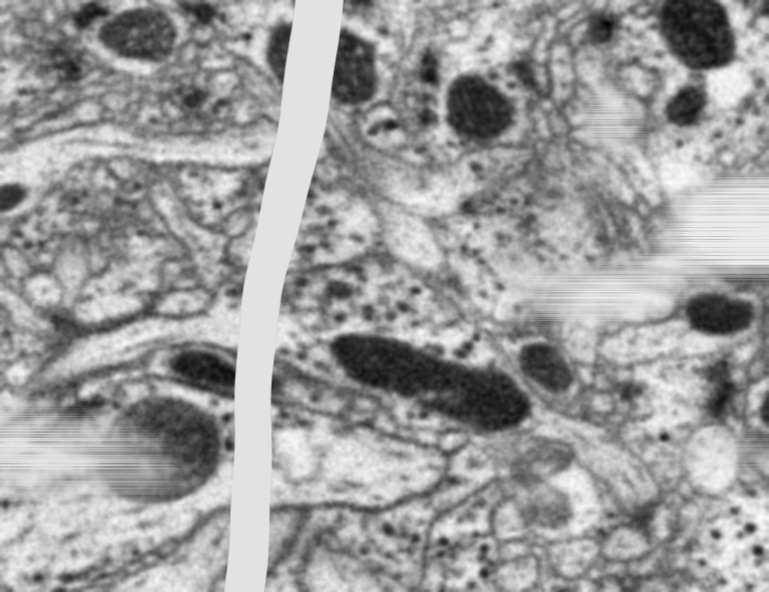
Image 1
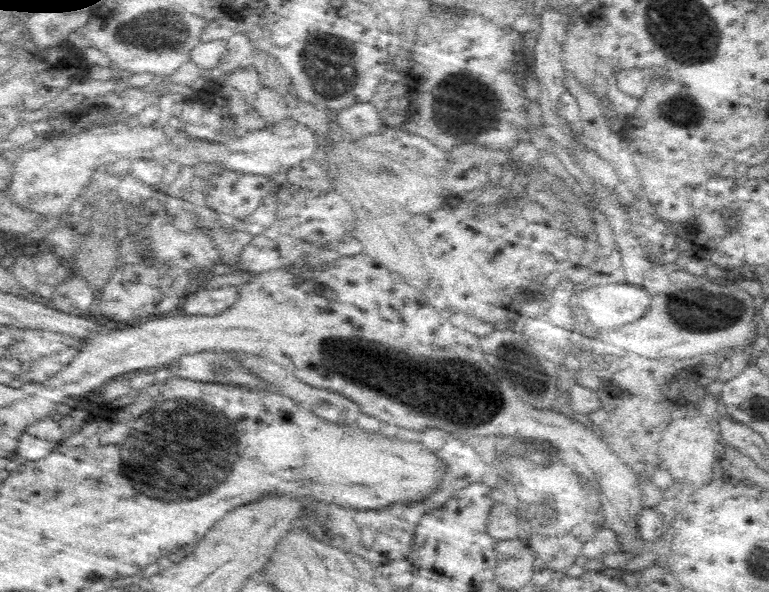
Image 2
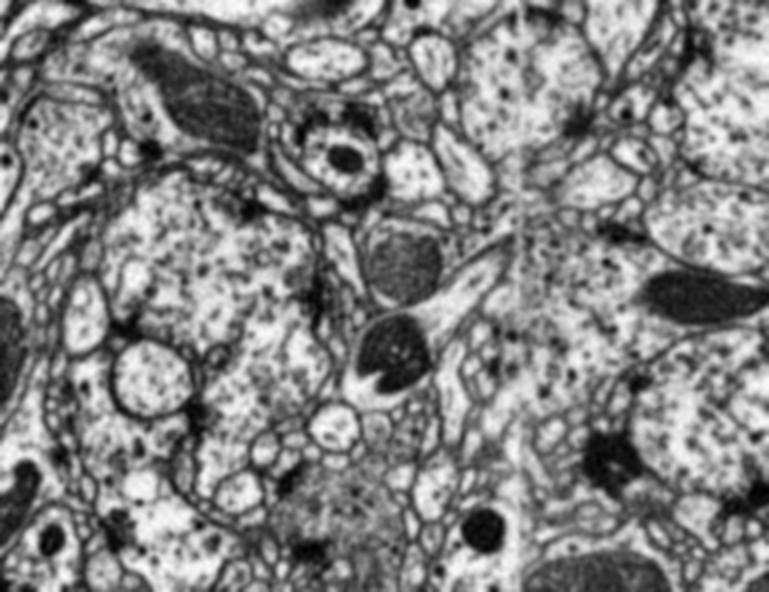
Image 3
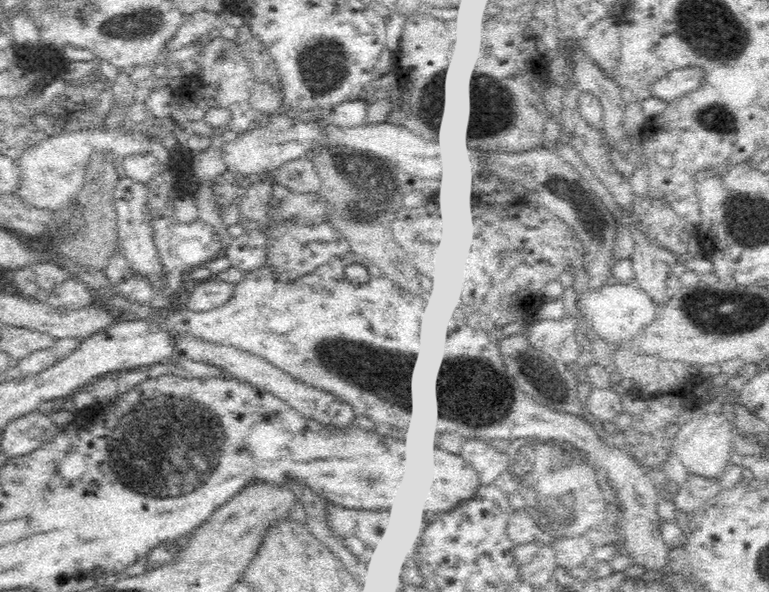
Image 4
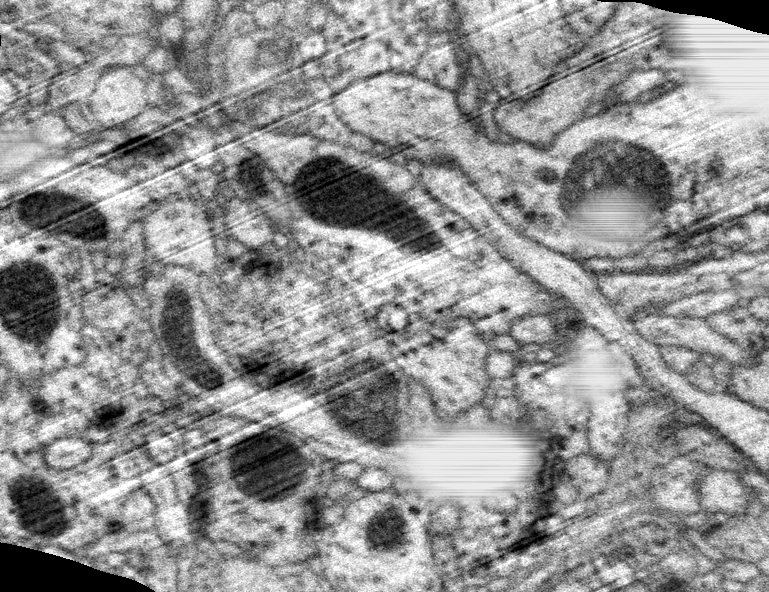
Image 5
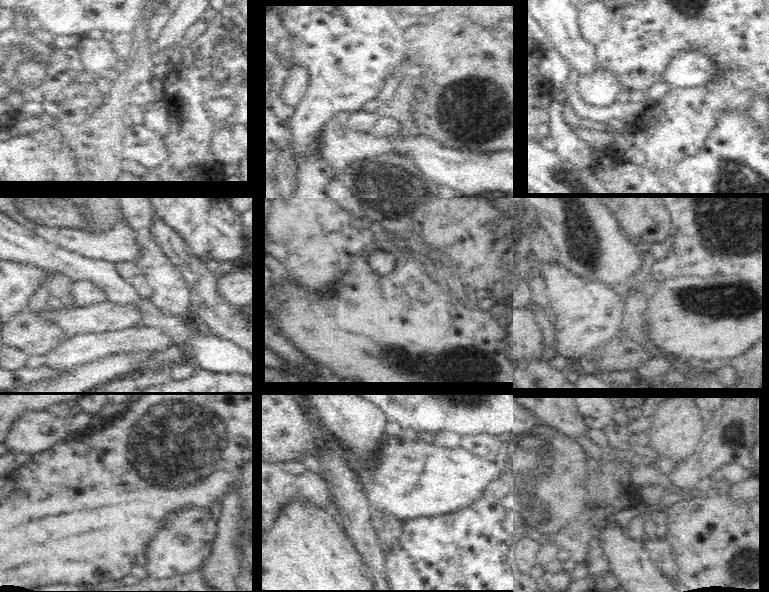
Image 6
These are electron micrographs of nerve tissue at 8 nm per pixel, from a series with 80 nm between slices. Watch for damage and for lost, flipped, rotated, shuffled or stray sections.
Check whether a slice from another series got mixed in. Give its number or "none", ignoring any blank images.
3

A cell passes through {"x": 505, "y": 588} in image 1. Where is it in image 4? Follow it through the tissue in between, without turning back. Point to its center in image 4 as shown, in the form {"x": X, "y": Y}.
{"x": 538, "y": 574}

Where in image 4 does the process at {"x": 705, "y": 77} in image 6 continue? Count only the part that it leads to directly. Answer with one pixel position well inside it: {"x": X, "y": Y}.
{"x": 674, "y": 84}

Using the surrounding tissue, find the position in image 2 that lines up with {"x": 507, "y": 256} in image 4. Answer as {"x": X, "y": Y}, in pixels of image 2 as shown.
{"x": 493, "y": 254}

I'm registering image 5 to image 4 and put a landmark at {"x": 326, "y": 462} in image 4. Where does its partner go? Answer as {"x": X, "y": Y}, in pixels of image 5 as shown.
{"x": 464, "y": 141}

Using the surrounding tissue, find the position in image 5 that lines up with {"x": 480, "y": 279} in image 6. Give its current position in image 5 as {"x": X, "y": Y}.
{"x": 298, "y": 282}

